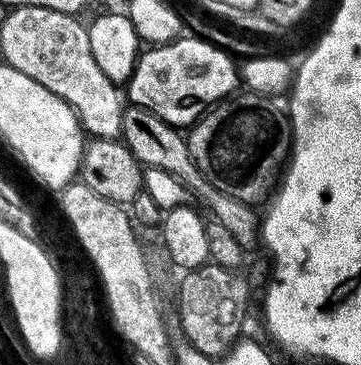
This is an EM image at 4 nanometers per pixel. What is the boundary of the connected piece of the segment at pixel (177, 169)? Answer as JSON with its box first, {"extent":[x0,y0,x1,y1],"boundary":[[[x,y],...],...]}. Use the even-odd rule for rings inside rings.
{"extent":[122,106,260,253],"boundary":[[[129,106],[123,110],[122,114],[122,139],[125,145],[131,150],[136,160],[141,164],[144,164],[148,167],[156,167],[162,169],[167,173],[172,174],[187,188],[189,194],[196,198],[198,197],[215,215],[217,224],[222,225],[224,229],[227,229],[231,232],[234,239],[236,239],[240,248],[243,249],[243,252],[250,253],[257,244],[260,243],[260,217],[259,214],[254,213],[254,209],[242,203],[241,201],[235,201],[234,198],[225,197],[224,194],[219,193],[218,189],[212,187],[208,183],[206,177],[203,173],[195,167],[194,160],[190,157],[190,152],[187,149],[187,143],[185,136],[174,127],[166,124],[158,118],[158,116],[152,114],[150,111],[143,109],[138,106]]]}

